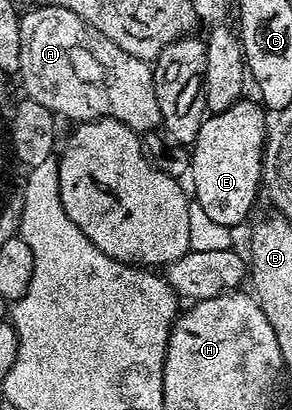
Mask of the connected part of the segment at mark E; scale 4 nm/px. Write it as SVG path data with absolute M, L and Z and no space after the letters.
M240 100L221 114L204 118L201 132L197 132L197 140L190 151L189 181L195 185L194 201L205 208L216 224L232 228L238 228L250 216L265 178L263 149L269 134L263 129L267 126L268 115L258 101L247 101Z

